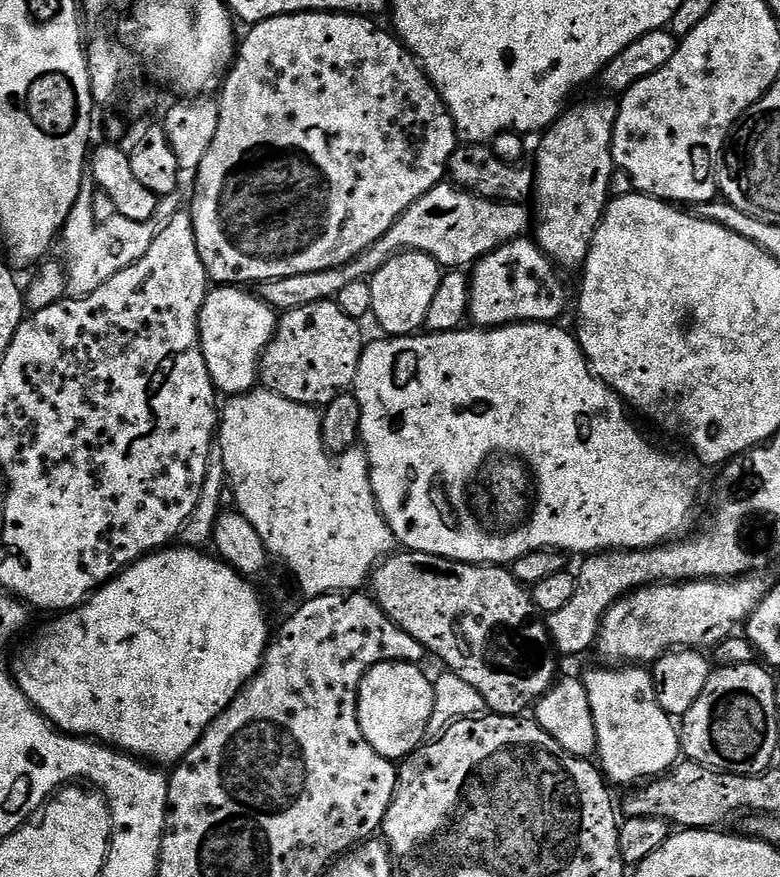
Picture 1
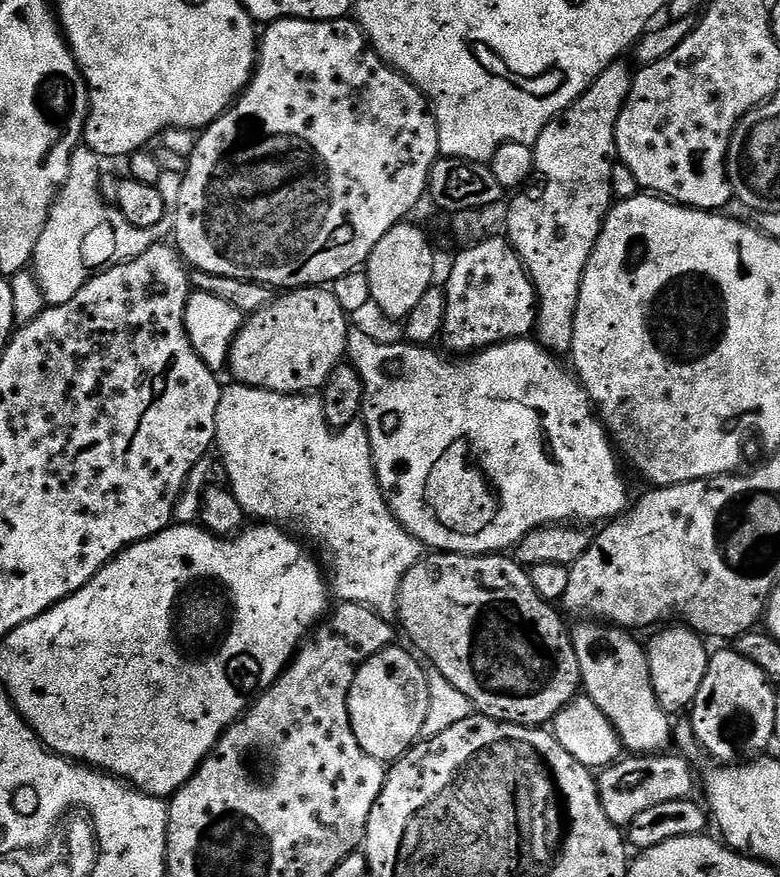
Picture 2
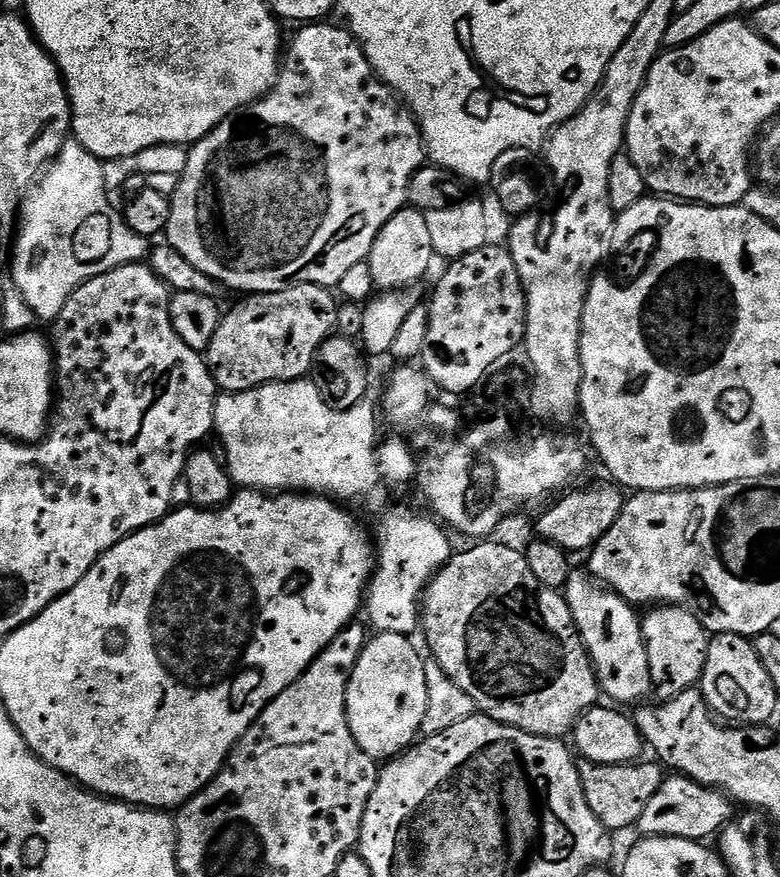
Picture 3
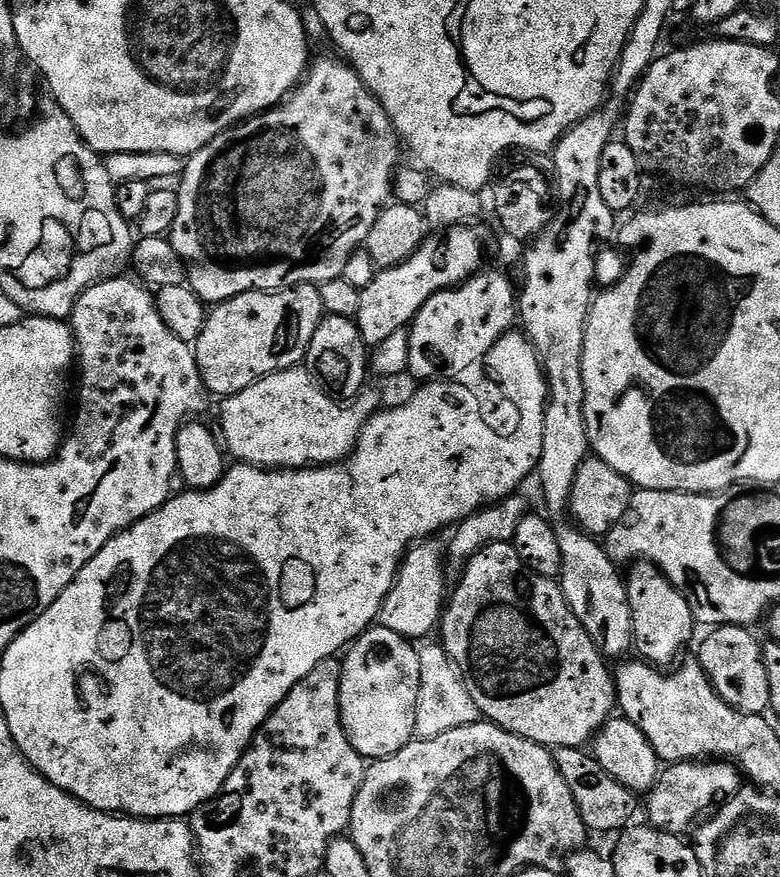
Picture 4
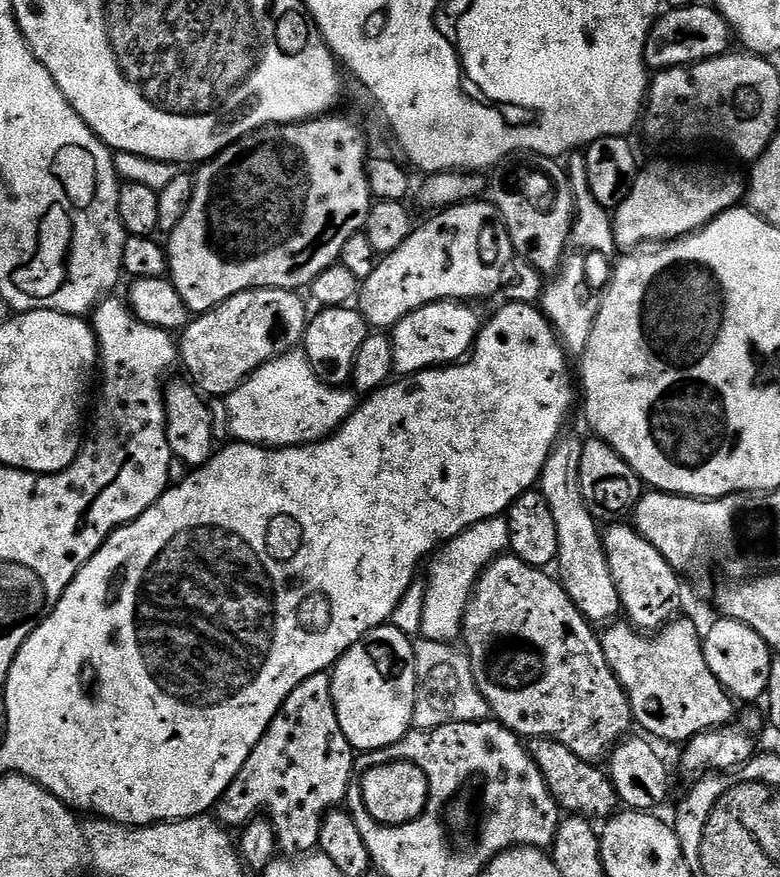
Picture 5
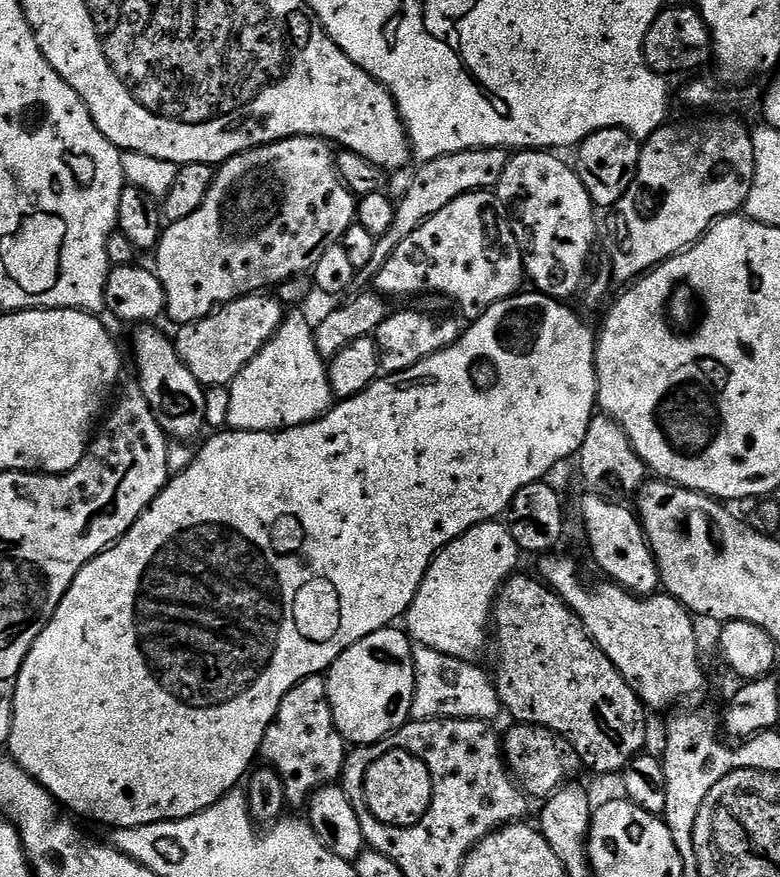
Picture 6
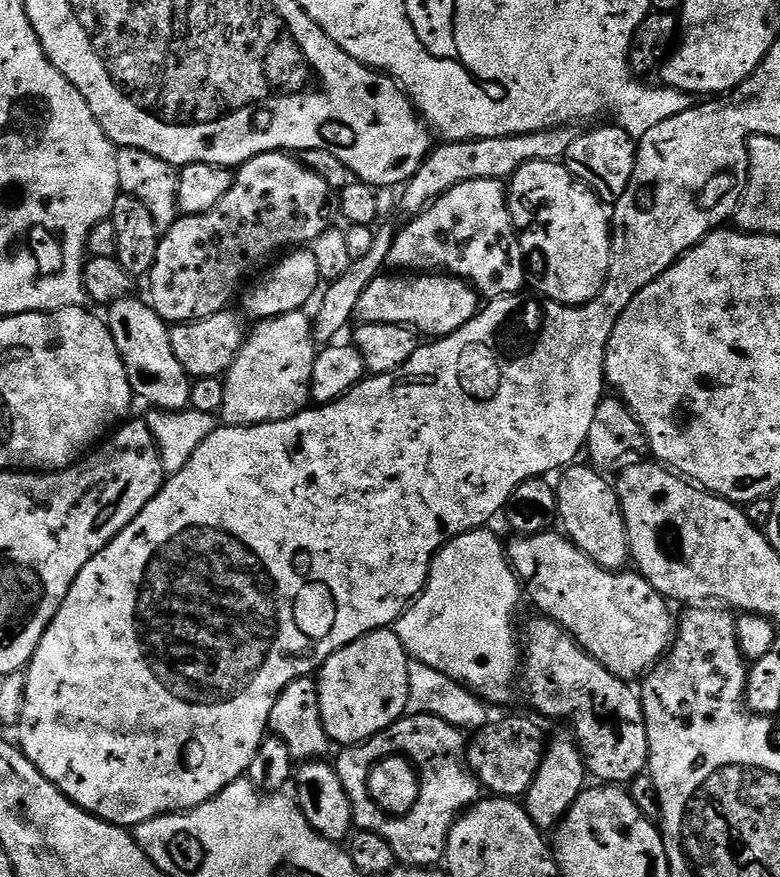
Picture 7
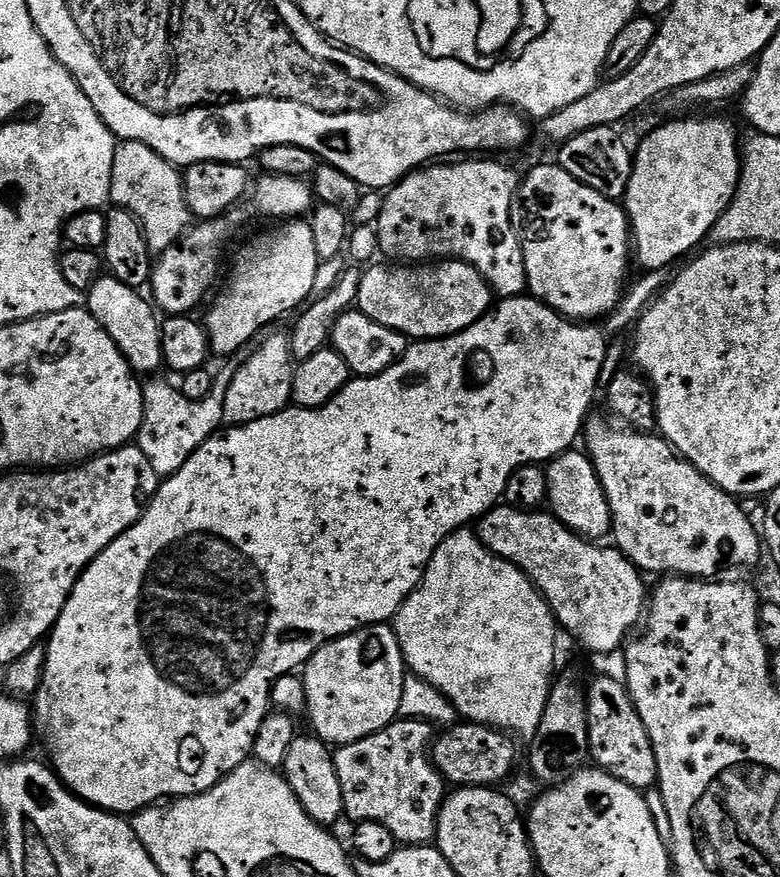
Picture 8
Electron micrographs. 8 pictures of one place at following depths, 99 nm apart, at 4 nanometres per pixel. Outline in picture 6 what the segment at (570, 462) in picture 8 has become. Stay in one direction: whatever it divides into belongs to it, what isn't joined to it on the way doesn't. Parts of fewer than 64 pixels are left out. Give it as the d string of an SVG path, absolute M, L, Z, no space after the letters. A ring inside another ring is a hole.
M585 495L585 500L580 504L580 520L584 523L584 536L588 539L588 548L596 559L596 564L605 572L607 579L613 584L627 588L633 596L643 598L651 596L661 587L660 571L656 560L652 557L652 547L644 536L644 527L640 524L639 515L631 507L623 508L623 503L608 500L605 496Z

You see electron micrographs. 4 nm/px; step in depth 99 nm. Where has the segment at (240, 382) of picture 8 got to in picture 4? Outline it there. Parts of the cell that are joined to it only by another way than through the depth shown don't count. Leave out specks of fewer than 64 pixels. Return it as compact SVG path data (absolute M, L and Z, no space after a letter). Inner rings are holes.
M297 366L270 374L242 390L227 397L220 408L220 428L227 451L236 455L241 464L255 464L258 468L283 470L286 468L307 468L335 464L347 457L356 446L356 439L364 423L375 412L381 411L380 392L372 386L365 386L355 400L348 403L337 402L321 388L316 377L307 367Z

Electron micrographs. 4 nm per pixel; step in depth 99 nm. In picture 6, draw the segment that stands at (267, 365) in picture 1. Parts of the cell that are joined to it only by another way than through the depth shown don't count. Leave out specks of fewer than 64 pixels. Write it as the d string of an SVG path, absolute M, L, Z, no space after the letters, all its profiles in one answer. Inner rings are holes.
M275 295L241 296L239 300L221 304L201 320L179 325L174 332L176 352L186 370L190 370L205 388L231 385L232 380L238 378L242 369L260 353L264 343L272 339L285 315L285 305Z

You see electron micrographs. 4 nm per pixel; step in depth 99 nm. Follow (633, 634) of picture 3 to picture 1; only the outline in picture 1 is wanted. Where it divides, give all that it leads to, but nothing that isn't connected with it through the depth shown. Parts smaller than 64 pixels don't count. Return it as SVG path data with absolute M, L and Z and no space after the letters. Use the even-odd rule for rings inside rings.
M604 666L608 668L592 668L588 673L582 676L584 681L584 689L588 695L590 702L590 710L594 718L594 730L596 731L596 751L595 755L600 756L598 759L598 767L605 777L613 785L616 784L632 784L628 786L636 786L641 782L647 782L657 776L663 776L665 772L669 771L681 759L682 753L680 751L680 734L677 725L674 723L673 717L667 716L662 710L662 706L658 706L656 701L656 691L654 690L654 682L652 681L651 671L644 666Z

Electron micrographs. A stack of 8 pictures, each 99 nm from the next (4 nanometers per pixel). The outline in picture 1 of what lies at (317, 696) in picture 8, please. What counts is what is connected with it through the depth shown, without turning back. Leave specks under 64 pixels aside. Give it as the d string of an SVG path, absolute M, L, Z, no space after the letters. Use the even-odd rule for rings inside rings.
M391 660L375 664L362 678L360 693L356 695L356 713L362 726L362 734L378 754L393 762L403 761L404 757L415 752L428 736L430 714L434 714L433 677L423 672L420 664L409 664L402 660Z

